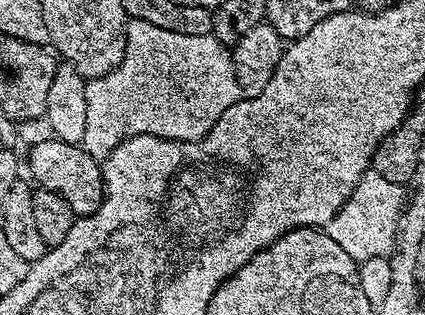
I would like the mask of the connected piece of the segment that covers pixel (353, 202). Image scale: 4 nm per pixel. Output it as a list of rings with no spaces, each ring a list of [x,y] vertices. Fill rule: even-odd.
[[[374,171],[363,173],[358,187],[346,199],[333,221],[329,221],[326,232],[357,261],[369,261],[375,257],[387,258],[396,246],[396,229],[400,226],[400,214],[404,211],[406,200],[405,186],[390,183]]]

